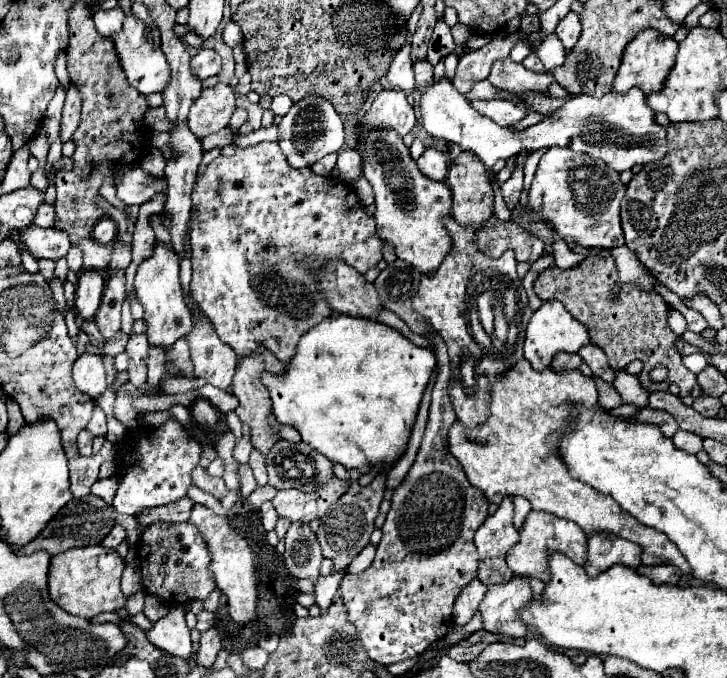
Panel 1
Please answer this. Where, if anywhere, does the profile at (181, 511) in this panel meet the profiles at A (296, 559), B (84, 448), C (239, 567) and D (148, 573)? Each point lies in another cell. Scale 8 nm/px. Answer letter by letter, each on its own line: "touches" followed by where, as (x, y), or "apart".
A: apart
B: apart
C: touches (190, 511)
D: touches (168, 523)

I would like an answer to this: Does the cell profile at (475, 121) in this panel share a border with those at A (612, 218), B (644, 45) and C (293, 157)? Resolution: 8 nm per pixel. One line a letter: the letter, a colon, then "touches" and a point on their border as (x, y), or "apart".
A: touches (587, 155)
B: touches (630, 89)
C: apart

